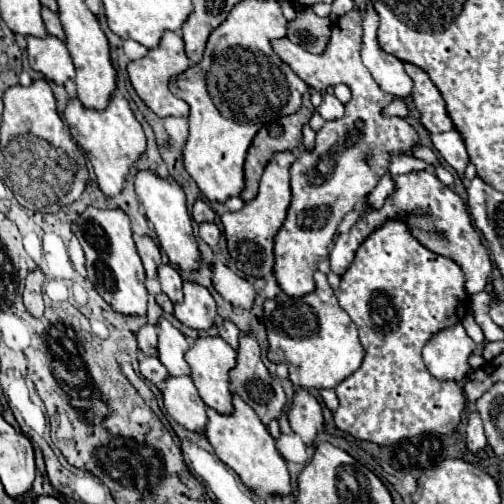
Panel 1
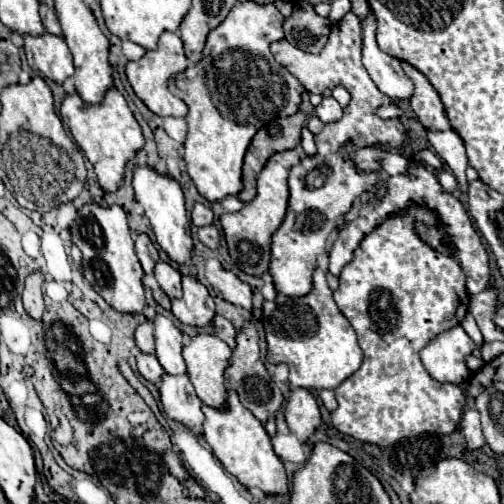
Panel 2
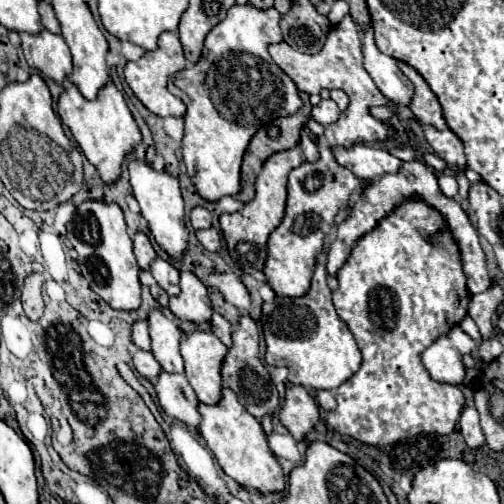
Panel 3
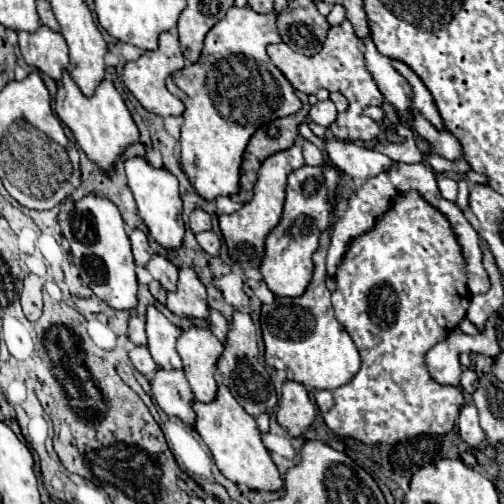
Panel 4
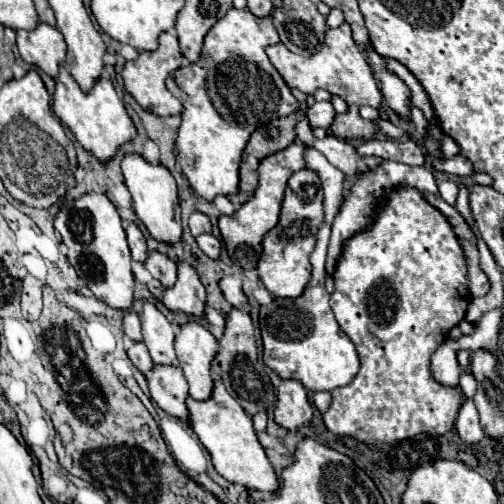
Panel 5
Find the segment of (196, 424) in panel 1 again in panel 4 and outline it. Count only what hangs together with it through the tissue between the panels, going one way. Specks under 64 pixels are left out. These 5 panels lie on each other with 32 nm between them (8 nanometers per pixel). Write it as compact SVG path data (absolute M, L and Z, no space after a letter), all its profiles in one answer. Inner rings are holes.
M158 368L150 378L154 402L168 414L192 426L192 390L182 370Z

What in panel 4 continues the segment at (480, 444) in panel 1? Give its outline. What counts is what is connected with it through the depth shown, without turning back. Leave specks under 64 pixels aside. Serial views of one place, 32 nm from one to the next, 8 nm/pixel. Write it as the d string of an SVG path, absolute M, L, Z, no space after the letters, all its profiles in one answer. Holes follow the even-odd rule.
M464 404L458 416L458 432L468 446L478 446L484 440L484 432L478 424L478 410L474 404Z

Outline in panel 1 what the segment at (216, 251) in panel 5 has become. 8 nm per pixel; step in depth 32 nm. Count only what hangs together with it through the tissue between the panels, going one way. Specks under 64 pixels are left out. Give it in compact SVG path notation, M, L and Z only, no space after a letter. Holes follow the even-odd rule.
M214 222L202 224L202 226L198 228L198 236L200 236L210 248L216 248L216 244L218 244L218 240L220 240L220 230L218 230L218 226L216 226Z

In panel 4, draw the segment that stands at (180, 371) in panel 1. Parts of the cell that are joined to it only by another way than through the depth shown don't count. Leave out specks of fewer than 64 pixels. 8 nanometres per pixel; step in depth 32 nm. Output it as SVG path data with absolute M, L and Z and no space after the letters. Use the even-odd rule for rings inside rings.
M154 306L146 308L146 338L152 360L162 368L182 368L180 356L176 356L178 328Z

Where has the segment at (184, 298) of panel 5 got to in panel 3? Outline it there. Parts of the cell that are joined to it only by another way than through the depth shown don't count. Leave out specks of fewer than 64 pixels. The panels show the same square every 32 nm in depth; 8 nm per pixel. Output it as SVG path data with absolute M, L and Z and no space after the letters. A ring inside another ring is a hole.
M190 270L180 272L180 294L170 296L168 308L174 316L188 322L208 322L212 316L208 290Z

